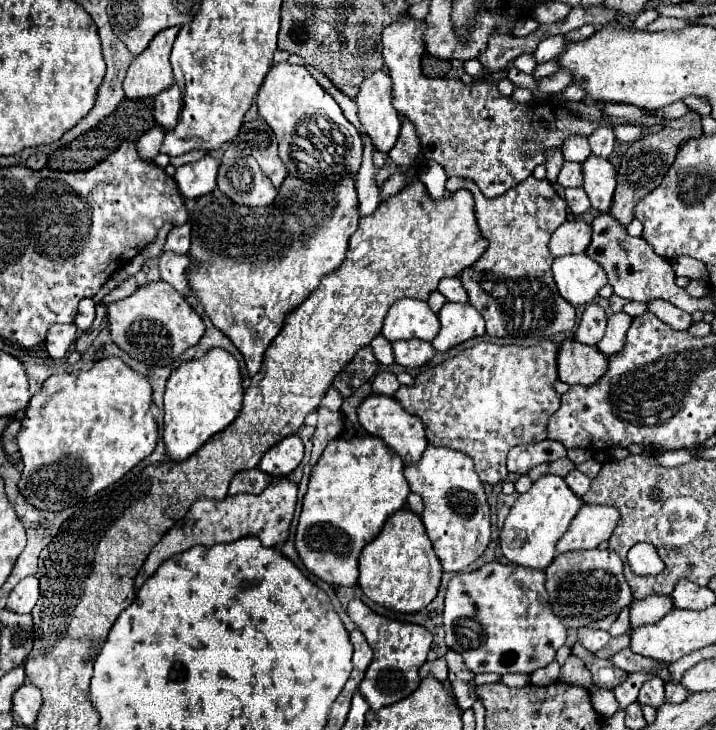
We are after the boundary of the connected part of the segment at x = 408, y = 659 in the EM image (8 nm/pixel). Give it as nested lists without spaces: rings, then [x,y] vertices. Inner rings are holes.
[[[350,600],[346,612],[350,620],[358,626],[358,630],[366,636],[370,648],[374,650],[374,660],[368,666],[366,676],[358,686],[360,694],[366,698],[370,708],[372,710],[384,708],[388,704],[400,702],[402,698],[410,696],[420,684],[418,668],[426,662],[426,656],[432,644],[432,634],[418,624],[386,620],[384,616],[378,616],[376,612],[372,612],[362,600]]]

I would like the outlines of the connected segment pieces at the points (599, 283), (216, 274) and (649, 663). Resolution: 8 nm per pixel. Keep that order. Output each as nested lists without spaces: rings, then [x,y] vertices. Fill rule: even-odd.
[[[586,254],[554,258],[552,276],[560,296],[574,308],[596,298],[598,290],[606,284],[604,270]]]
[[[288,176],[280,186],[276,204],[260,210],[236,206],[230,198],[224,198],[220,190],[196,200],[190,220],[192,246],[188,256],[192,258],[192,264],[188,270],[188,284],[212,324],[242,352],[248,376],[254,376],[260,370],[262,354],[280,332],[286,314],[292,312],[292,308],[296,308],[324,276],[332,274],[344,262],[348,240],[356,232],[360,220],[356,206],[358,198],[352,176],[342,178],[338,188],[310,184]]]
[[[630,648],[628,650],[622,650],[614,660],[612,660],[612,664],[616,664],[618,668],[622,668],[622,670],[626,670],[626,672],[650,672],[650,670],[654,670],[654,668],[658,668],[658,666],[668,666],[666,662],[656,662],[656,660],[652,660],[652,658],[644,658],[644,656],[638,656],[638,654],[634,654]]]

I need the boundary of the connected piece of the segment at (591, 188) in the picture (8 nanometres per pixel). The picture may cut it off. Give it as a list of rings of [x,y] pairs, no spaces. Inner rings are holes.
[[[590,156],[582,164],[582,174],[584,174],[584,192],[590,198],[592,208],[600,212],[608,212],[612,204],[612,194],[616,188],[616,170],[606,158]]]

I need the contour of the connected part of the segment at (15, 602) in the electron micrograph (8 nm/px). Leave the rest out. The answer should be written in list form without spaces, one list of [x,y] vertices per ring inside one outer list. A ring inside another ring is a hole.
[[[34,576],[24,578],[22,582],[18,582],[18,586],[10,592],[8,600],[6,600],[6,610],[16,612],[16,614],[30,614],[36,600],[38,600],[40,592],[38,592],[38,580]]]

